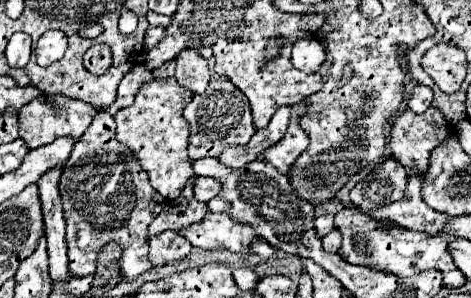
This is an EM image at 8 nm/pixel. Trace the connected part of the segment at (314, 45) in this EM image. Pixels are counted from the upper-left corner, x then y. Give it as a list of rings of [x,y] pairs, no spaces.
[[[299,39],[293,43],[291,61],[293,67],[303,73],[317,73],[319,65],[325,61],[325,47],[317,39]]]

